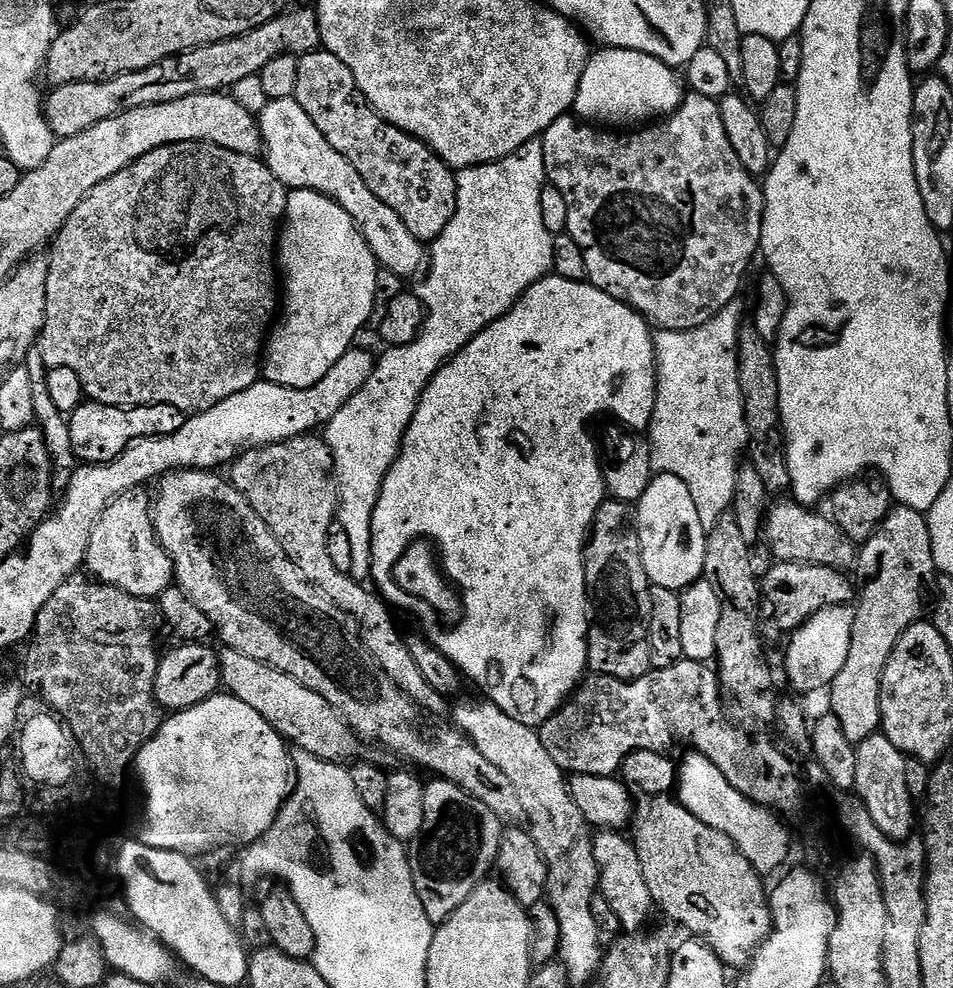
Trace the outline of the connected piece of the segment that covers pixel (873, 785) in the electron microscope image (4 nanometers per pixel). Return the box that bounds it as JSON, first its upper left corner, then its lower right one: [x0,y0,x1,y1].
[854,730,918,841]

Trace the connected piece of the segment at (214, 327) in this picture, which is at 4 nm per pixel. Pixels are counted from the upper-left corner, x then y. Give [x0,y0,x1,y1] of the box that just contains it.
[38,142,289,414]

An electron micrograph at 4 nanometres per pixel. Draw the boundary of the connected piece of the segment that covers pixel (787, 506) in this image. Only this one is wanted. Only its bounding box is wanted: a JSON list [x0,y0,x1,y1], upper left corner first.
[762,498,858,570]

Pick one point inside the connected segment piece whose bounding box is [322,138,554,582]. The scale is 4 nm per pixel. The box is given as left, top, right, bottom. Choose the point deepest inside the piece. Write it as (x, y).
(496, 247)

